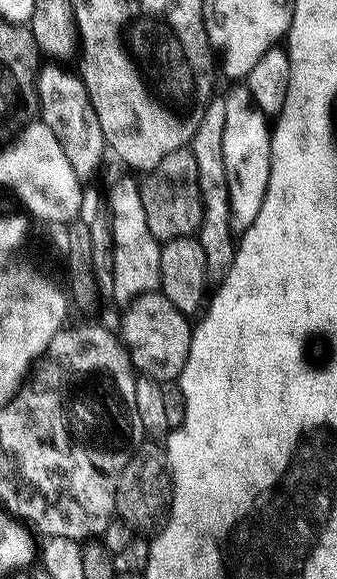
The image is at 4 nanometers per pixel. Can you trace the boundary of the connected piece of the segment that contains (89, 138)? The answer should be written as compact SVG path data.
M42 66L37 72L37 101L39 104L40 122L46 123L55 133L58 144L63 145L63 153L67 153L67 161L71 161L71 169L75 169L75 177L88 181L101 167L107 156L103 129L99 125L99 117L89 100L89 91L80 78L72 79L60 71L60 66Z

